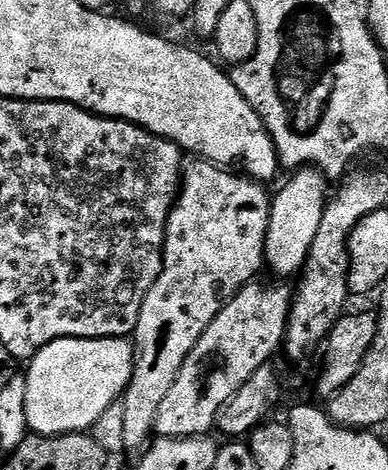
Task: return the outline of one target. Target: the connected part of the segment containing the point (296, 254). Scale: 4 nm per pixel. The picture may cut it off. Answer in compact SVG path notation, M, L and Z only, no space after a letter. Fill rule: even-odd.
M309 165L291 172L292 180L281 189L280 192L271 196L272 212L270 213L270 221L268 222L268 232L266 233L266 241L264 242L264 261L267 270L272 270L276 277L288 277L284 275L299 276L304 270L306 261L310 257L310 249L314 245L314 237L318 233L318 229L322 225L322 213L328 207L330 191L327 191L326 180L321 171Z

